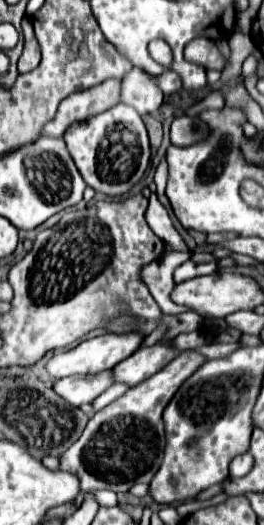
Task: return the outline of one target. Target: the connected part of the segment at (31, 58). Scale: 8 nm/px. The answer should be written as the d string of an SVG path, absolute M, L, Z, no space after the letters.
M24 17L22 19L22 33L24 33L24 53L18 59L18 73L28 73L40 63L40 47L36 43L34 31L32 31L32 19Z

